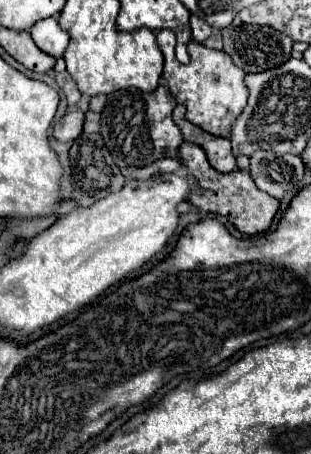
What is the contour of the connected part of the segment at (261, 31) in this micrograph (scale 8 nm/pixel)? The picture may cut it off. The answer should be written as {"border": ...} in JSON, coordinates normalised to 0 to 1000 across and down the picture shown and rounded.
{"border":[[[746,51],[727,64],[714,64],[714,81],[720,81],[720,112],[791,161],[836,161],[855,152],[881,152],[939,126],[939,86],[875,59]]]}

